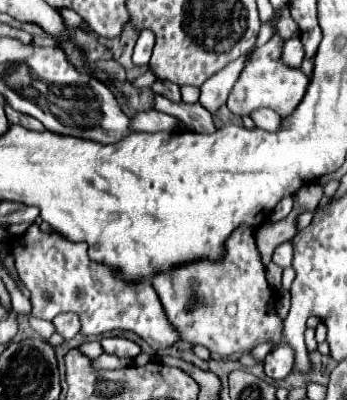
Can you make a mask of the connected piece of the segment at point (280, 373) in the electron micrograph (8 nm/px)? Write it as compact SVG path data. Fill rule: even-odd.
M285 343L279 345L279 349L273 349L265 357L265 375L275 381L285 379L291 369L293 369L293 353L291 353L289 345L285 345Z

